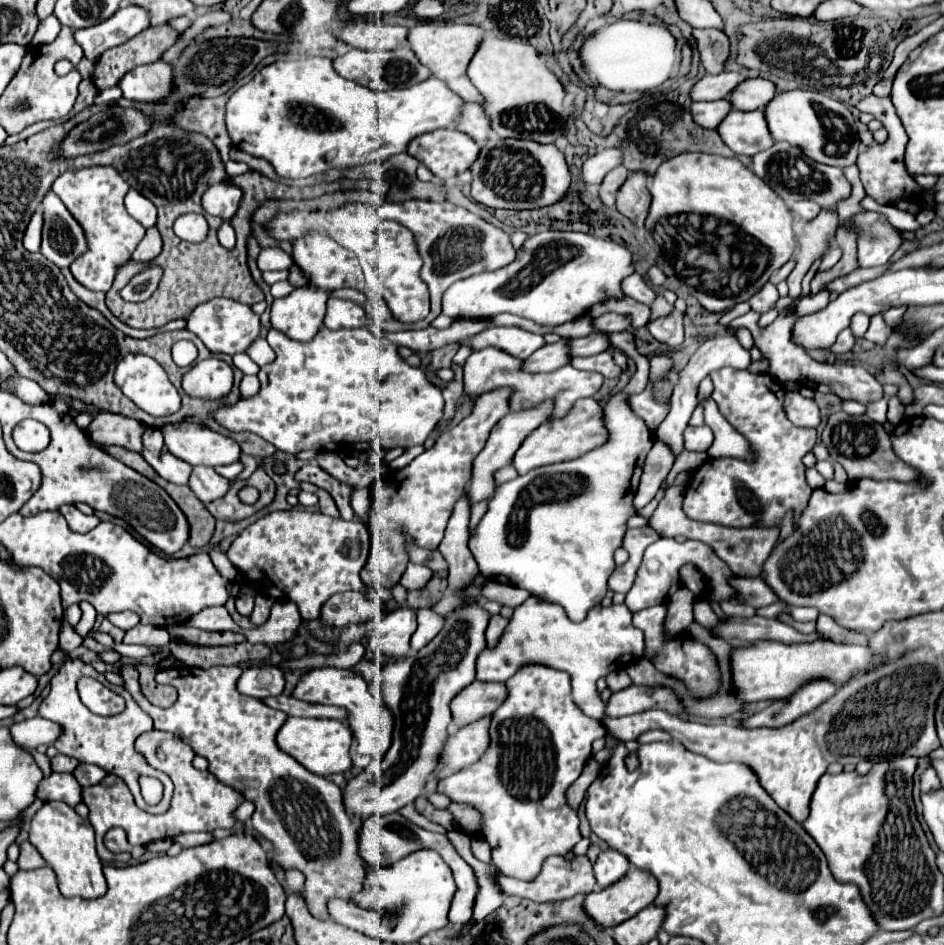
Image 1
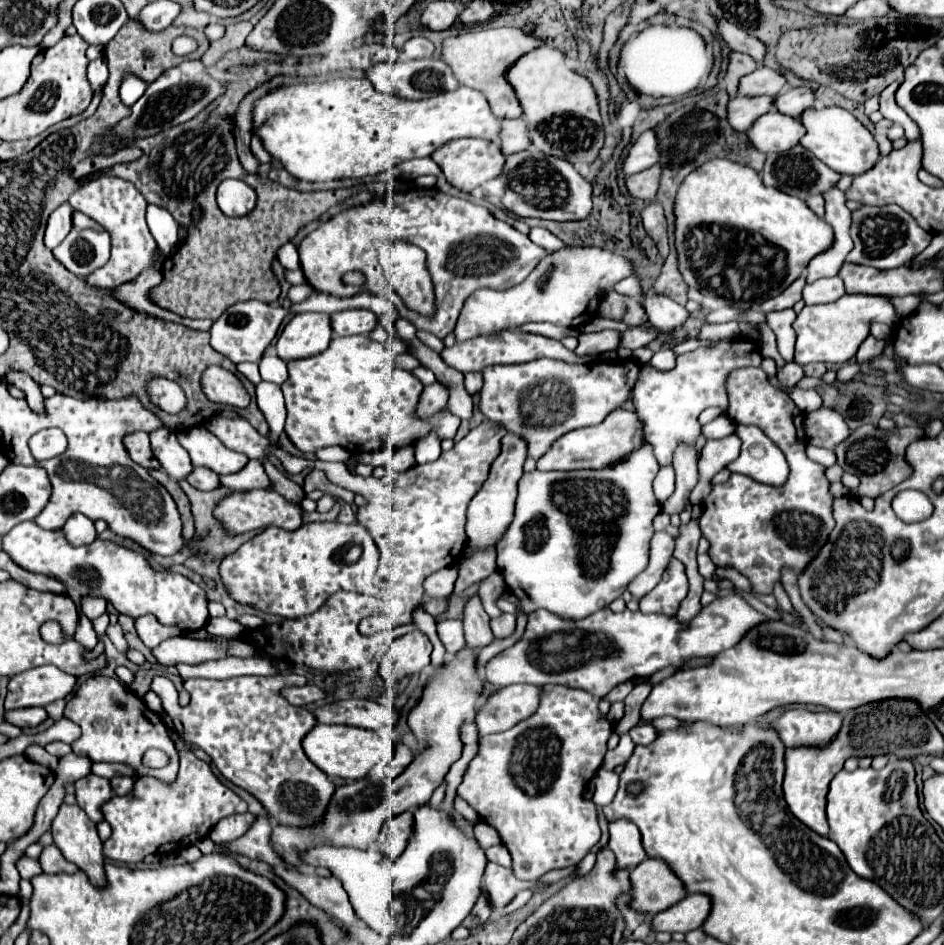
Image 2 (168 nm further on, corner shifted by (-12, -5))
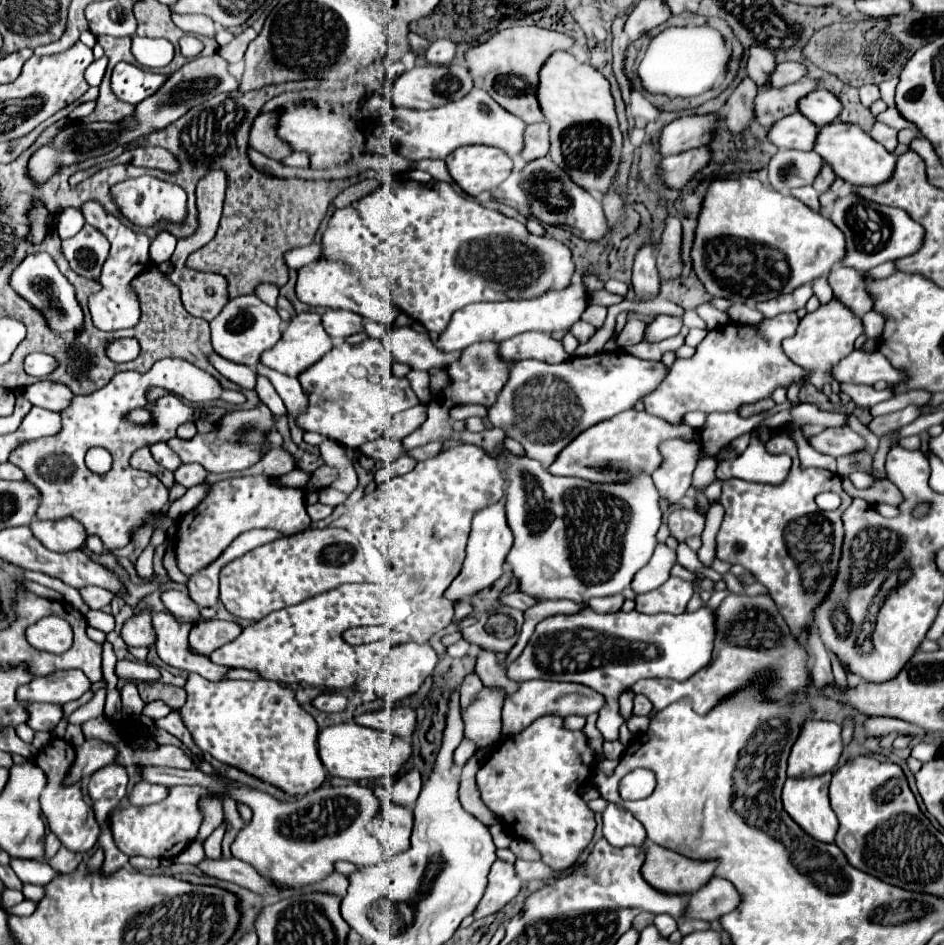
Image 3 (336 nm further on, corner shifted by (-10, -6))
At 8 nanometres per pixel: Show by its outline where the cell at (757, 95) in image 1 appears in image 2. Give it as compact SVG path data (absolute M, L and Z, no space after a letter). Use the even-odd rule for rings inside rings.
M801 86L801 88L791 88L785 94L779 94L775 98L775 108L787 116L795 116L799 118L799 114L803 114L805 110L815 106L815 94L811 88Z

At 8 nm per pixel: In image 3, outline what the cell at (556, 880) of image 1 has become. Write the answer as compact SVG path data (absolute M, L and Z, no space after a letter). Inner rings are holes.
M495 861L489 873L489 885L485 889L483 899L479 901L477 909L473 911L475 919L483 919L501 911L511 899L517 896L522 883L515 875L514 864L505 861Z

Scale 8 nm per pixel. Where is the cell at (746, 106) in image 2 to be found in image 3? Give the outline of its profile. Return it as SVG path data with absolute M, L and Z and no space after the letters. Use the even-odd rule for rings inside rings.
M803 79L791 85L785 85L781 89L763 89L757 93L757 99L753 101L753 111L755 111L755 121L763 127L771 127L775 121L779 121L785 115L791 115L797 111L797 101L819 89L819 81L813 79Z

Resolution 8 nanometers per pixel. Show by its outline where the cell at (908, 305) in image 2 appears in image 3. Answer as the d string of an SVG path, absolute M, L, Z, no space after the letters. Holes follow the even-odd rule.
M869 311L863 315L863 323L865 323L865 335L869 337L867 345L877 343L883 333L883 327L885 327L885 315L879 311L873 311L873 313Z

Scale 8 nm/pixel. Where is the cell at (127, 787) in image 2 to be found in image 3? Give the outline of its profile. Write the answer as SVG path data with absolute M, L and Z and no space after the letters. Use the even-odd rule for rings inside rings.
M141 781L141 783L131 785L127 801L131 805L149 805L149 803L157 803L157 801L161 801L165 797L167 797L167 787L151 785L151 783Z

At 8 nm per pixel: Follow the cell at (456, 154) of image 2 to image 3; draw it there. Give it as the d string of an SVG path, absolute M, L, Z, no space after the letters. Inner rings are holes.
M465 145L445 157L453 181L471 197L485 189L497 187L513 169L505 151L489 145Z

